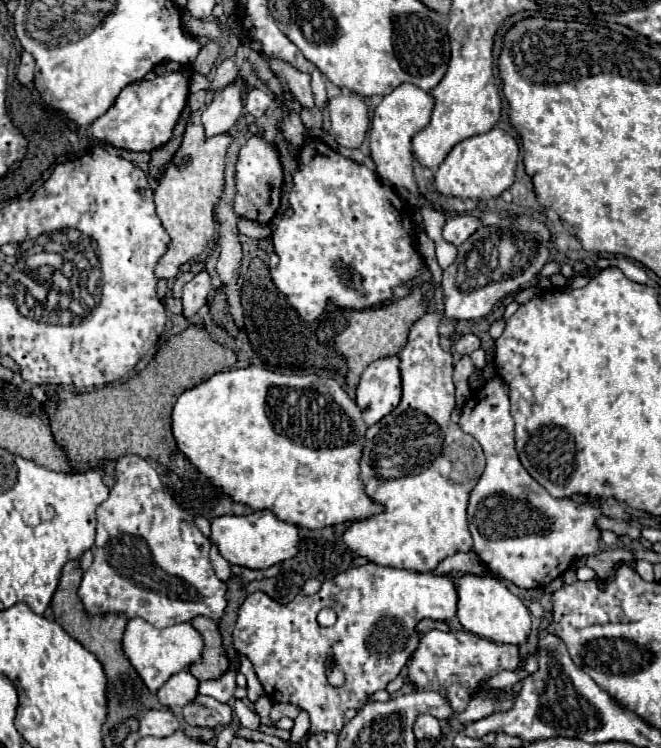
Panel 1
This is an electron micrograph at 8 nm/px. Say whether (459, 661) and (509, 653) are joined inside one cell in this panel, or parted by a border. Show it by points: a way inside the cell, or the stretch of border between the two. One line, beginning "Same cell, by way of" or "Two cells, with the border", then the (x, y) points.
Same cell, by way of (465, 655)

